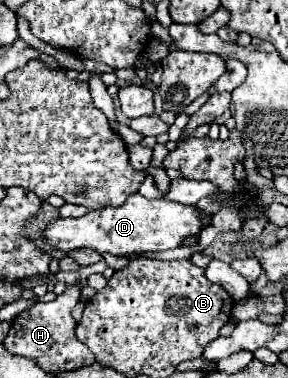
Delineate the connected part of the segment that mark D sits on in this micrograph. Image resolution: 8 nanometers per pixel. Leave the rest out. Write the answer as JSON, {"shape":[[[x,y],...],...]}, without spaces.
{"shape":[[[130,195],[120,207],[104,207],[100,211],[88,211],[78,219],[56,219],[44,231],[48,245],[70,253],[80,247],[90,247],[98,253],[142,253],[142,251],[166,251],[182,247],[186,237],[198,237],[212,223],[212,215],[192,205],[182,205],[170,199],[146,199],[142,195]]]}

